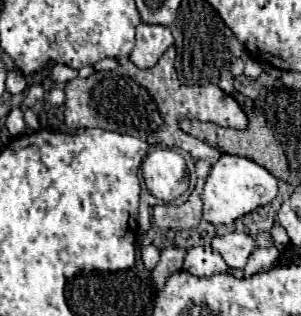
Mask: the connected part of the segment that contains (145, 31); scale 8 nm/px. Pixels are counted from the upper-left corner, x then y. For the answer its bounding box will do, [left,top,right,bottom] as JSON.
[130,22,174,68]

